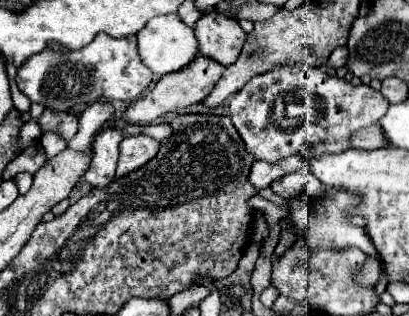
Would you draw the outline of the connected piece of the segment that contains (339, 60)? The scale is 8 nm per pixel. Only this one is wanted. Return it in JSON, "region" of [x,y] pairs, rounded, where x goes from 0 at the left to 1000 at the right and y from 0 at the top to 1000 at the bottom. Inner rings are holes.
{"region":[[[834,149],[834,155],[824,155],[824,161],[809,168],[809,180],[804,180],[804,193],[800,193],[800,212],[829,218],[829,212],[839,212],[844,199],[848,199],[848,149]]]}

